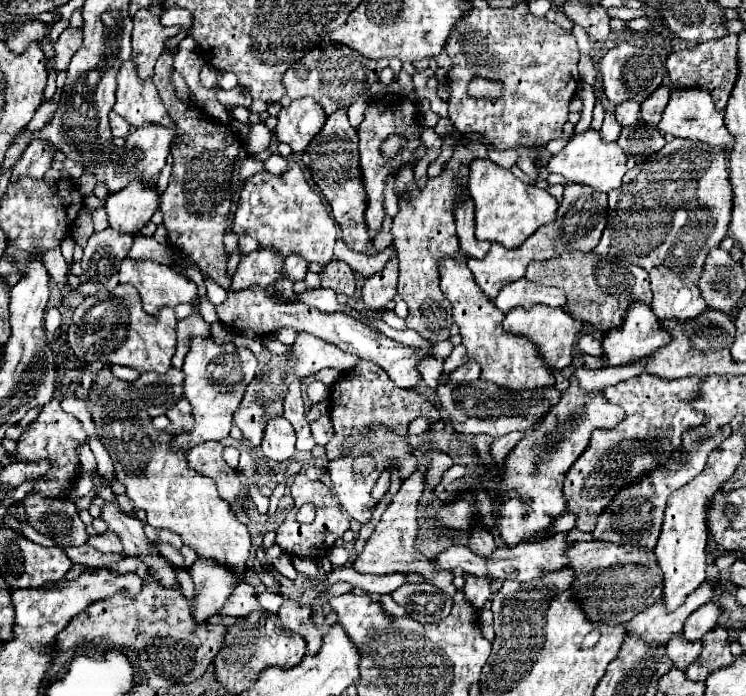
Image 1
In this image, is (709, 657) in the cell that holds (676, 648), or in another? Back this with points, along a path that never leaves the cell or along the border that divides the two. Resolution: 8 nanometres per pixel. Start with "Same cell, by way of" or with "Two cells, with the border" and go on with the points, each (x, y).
Two cells, with the border (685, 671), (686, 668), (689, 668), (690, 664), (693, 664), (698, 659), (698, 656), (700, 656), (700, 652), (702, 649), (701, 640)

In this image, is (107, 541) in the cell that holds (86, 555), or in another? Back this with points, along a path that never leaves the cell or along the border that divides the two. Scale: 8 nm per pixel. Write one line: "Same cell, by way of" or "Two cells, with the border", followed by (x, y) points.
Two cells, with the border (87, 543), (90, 544), (91, 547), (94, 547), (96, 550), (99, 550), (103, 553), (120, 553), (122, 550)

